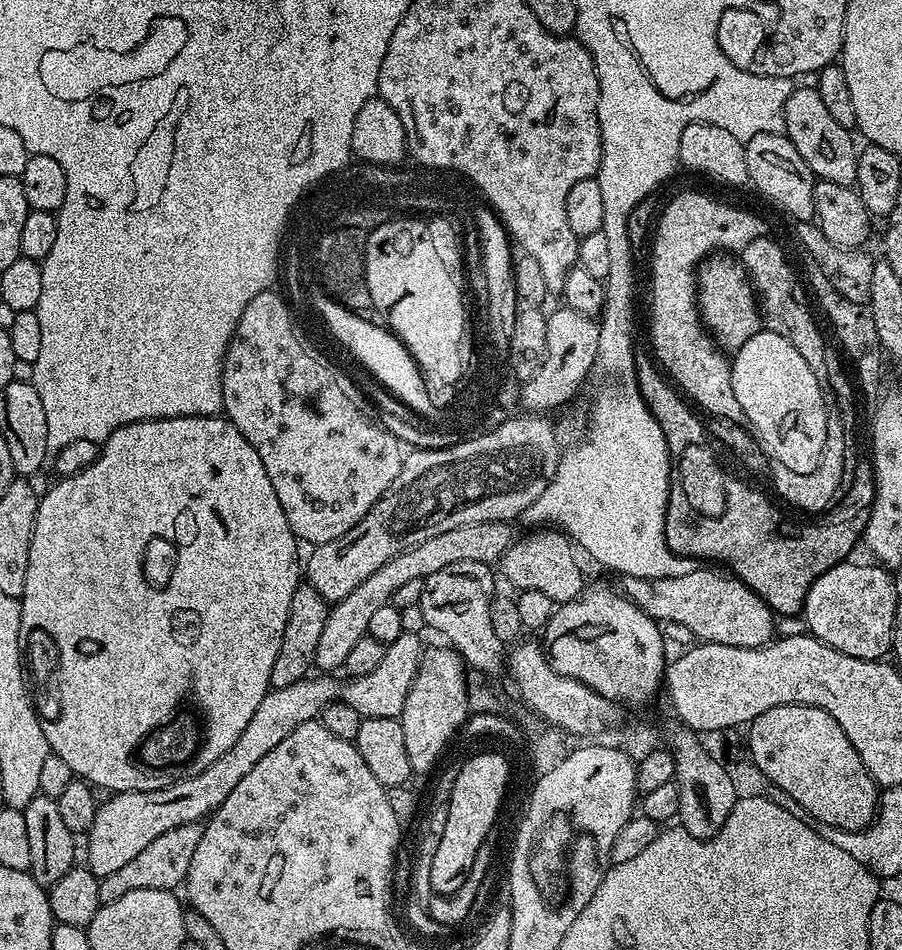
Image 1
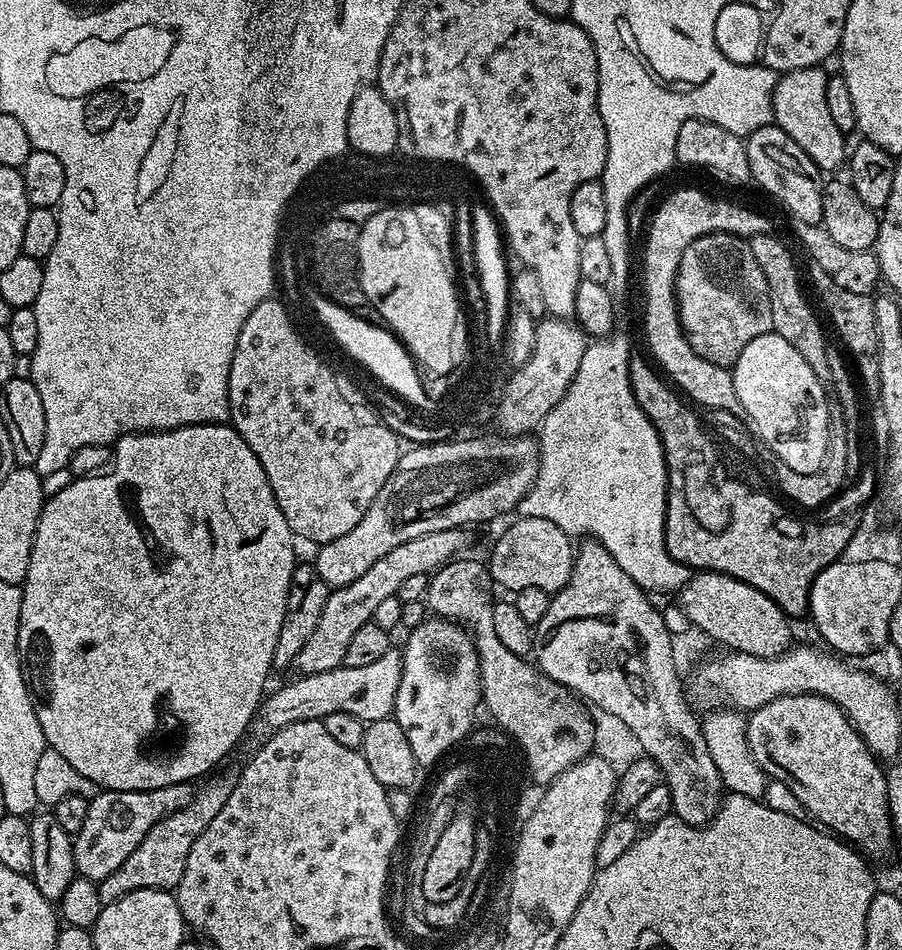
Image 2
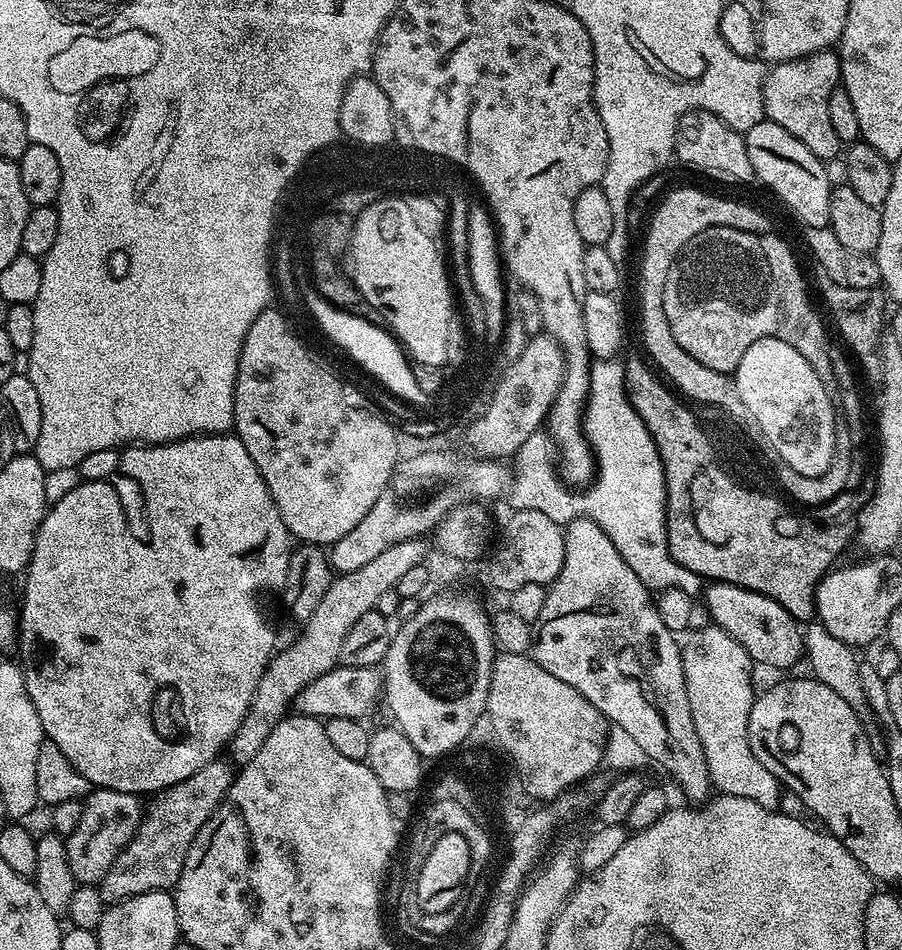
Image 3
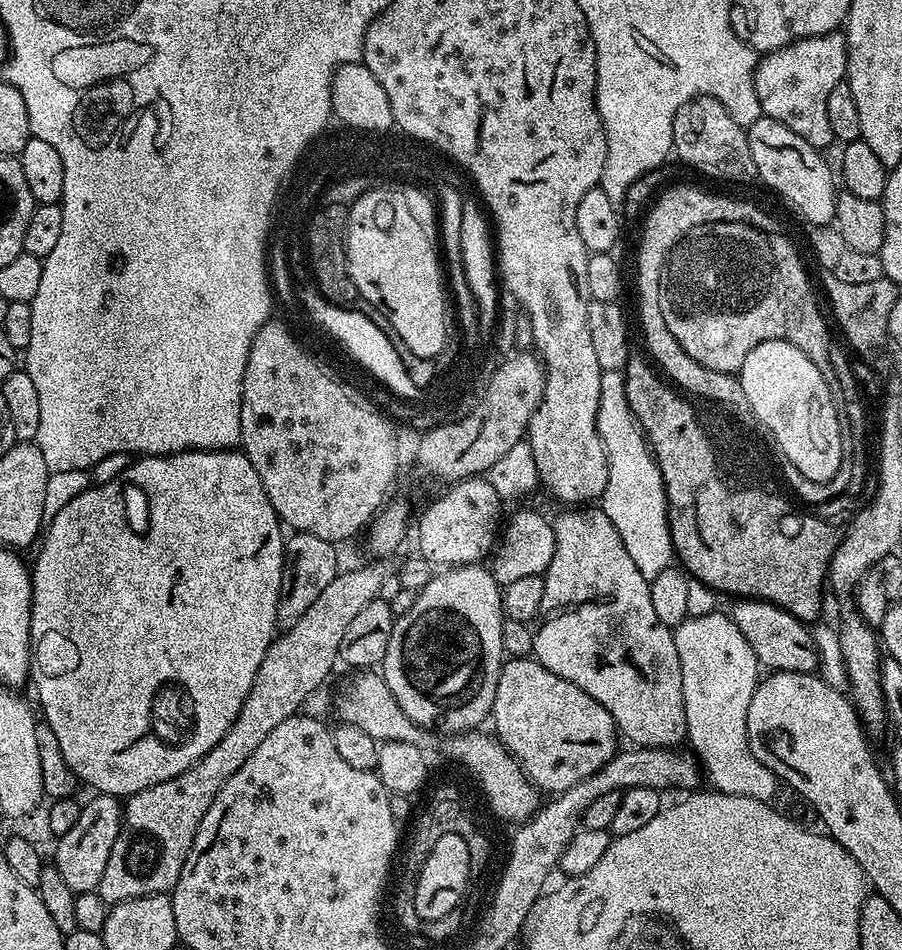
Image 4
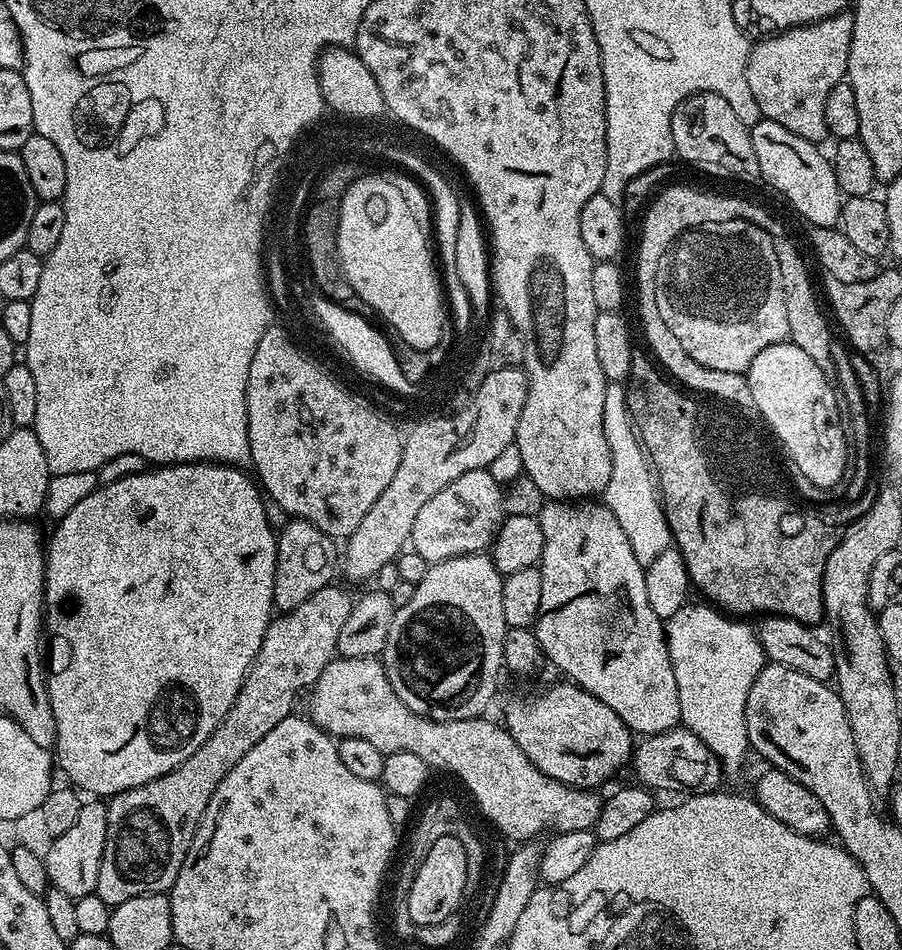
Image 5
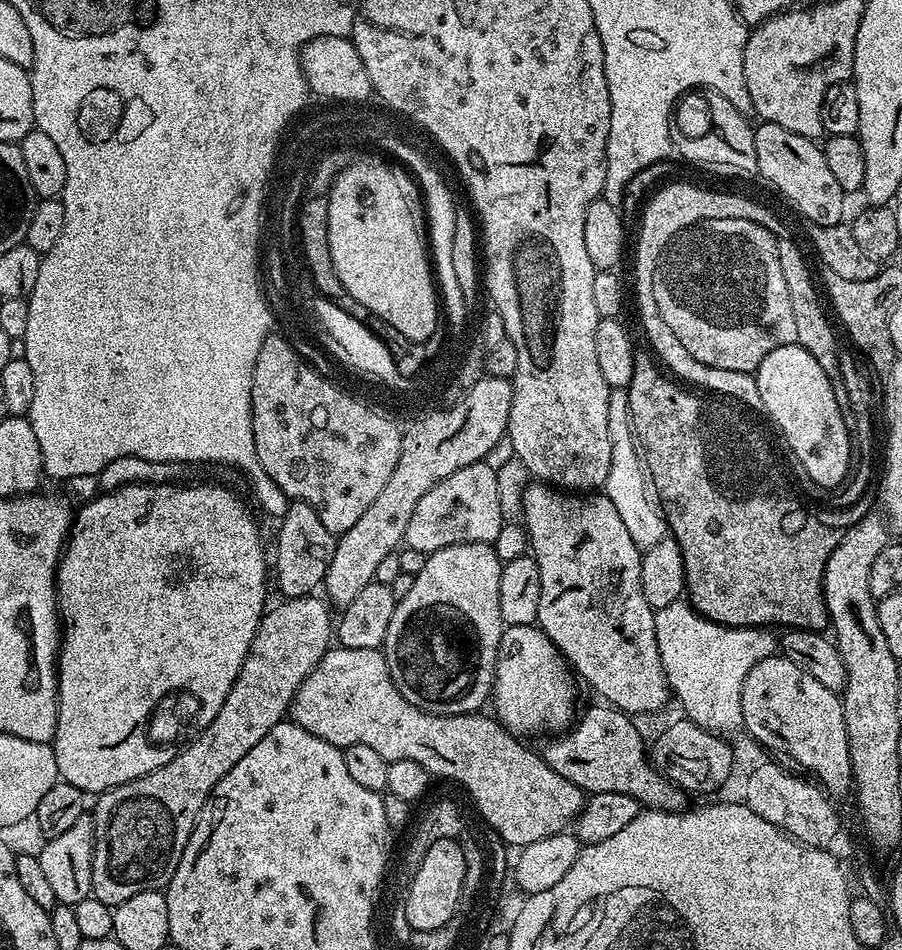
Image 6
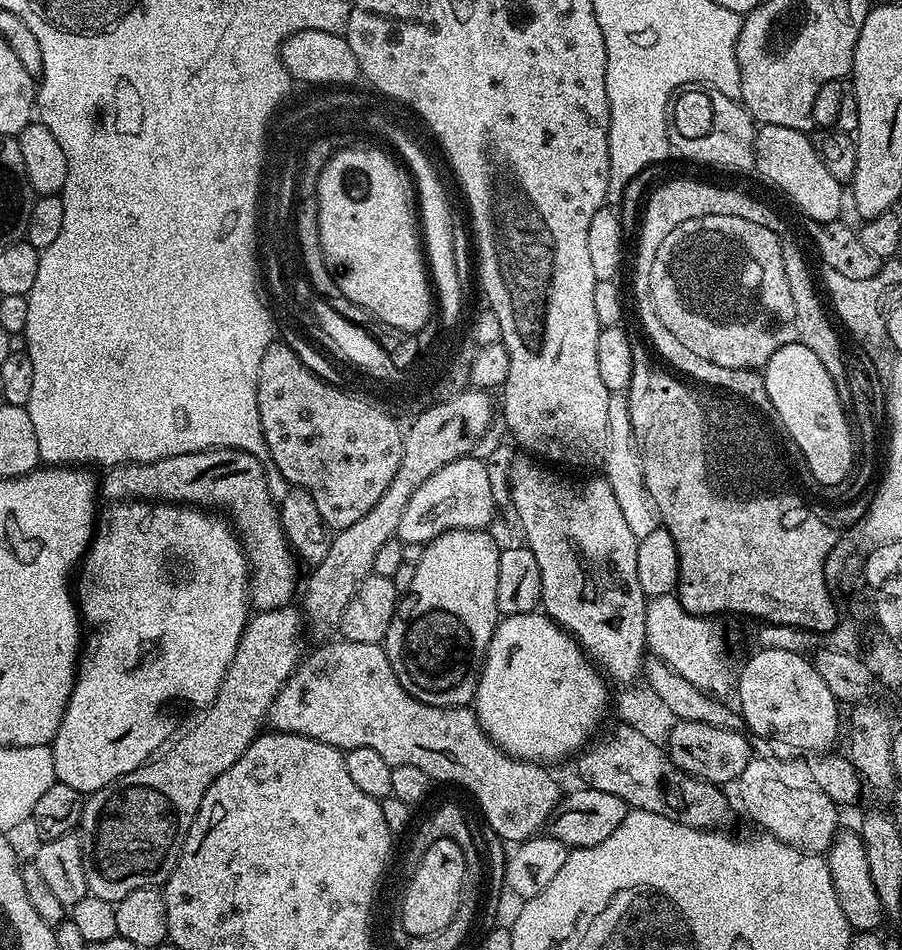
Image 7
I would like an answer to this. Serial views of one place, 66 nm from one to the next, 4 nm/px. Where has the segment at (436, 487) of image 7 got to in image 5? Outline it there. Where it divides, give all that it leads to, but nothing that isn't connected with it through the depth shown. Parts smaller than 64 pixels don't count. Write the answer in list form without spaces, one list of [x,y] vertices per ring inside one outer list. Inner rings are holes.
[[[487,469],[462,474],[418,510],[409,540],[411,549],[429,564],[483,553],[491,547],[506,517],[503,493],[503,487]]]

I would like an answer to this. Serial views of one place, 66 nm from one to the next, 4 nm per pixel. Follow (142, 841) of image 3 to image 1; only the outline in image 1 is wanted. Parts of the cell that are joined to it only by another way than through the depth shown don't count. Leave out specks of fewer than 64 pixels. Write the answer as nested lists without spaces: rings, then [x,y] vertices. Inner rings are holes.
[[[199,823],[178,826],[174,830],[166,830],[134,862],[126,862],[122,870],[114,870],[114,874],[103,877],[100,881],[100,903],[109,904],[122,894],[130,894],[130,890],[166,890],[179,889],[183,885],[186,874],[190,870],[190,858],[194,858],[194,850],[198,847],[198,838],[202,838],[203,827]]]

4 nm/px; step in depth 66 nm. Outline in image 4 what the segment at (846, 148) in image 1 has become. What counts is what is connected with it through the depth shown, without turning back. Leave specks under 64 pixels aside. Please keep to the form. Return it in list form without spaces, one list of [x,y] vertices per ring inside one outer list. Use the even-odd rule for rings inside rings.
[[[837,30],[805,40],[795,40],[785,48],[761,55],[756,65],[754,90],[758,94],[760,111],[782,122],[786,130],[794,130],[798,138],[806,138],[810,146],[828,150],[834,144],[826,101],[834,86],[845,83],[848,71],[848,37]]]

